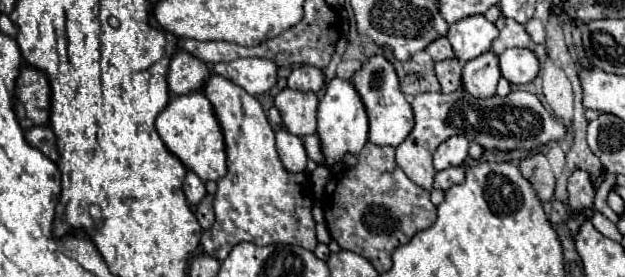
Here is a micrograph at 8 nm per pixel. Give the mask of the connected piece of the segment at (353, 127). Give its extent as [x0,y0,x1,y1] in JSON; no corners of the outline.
[318,77,368,167]

